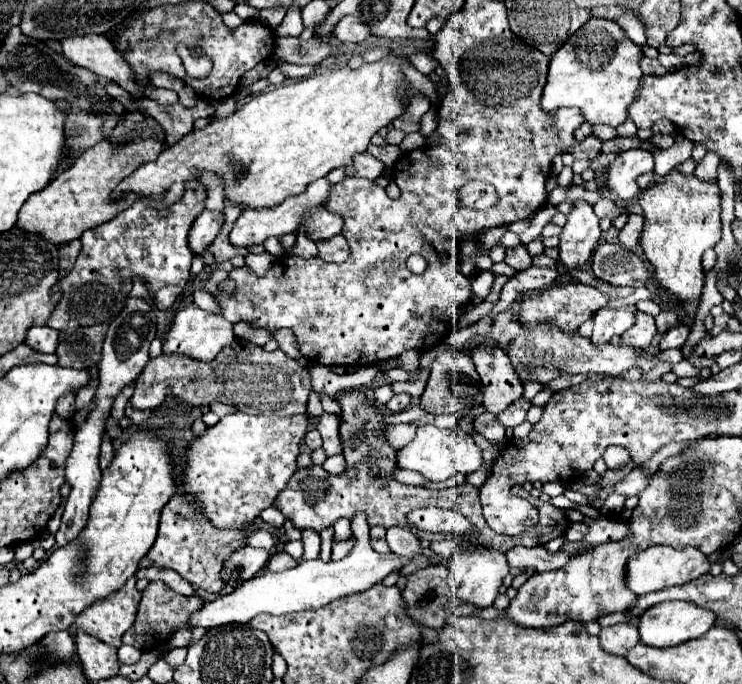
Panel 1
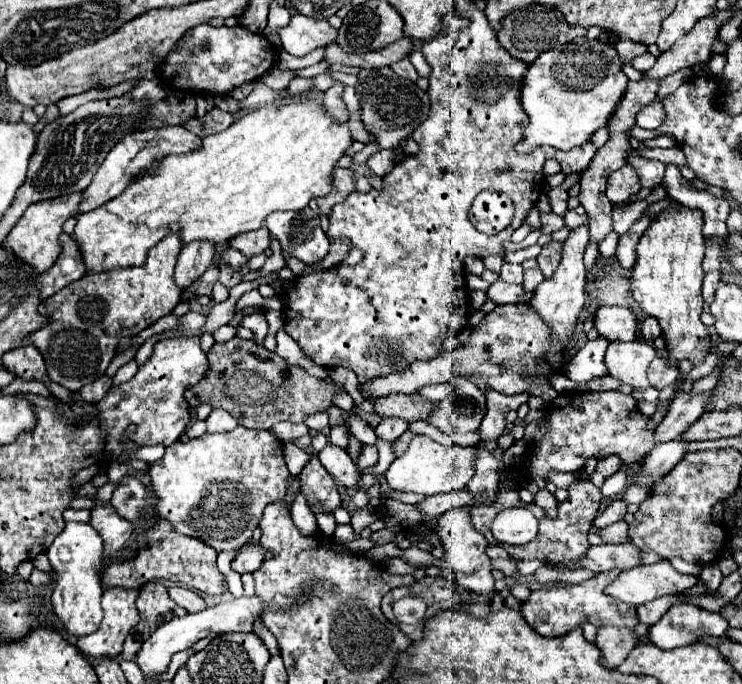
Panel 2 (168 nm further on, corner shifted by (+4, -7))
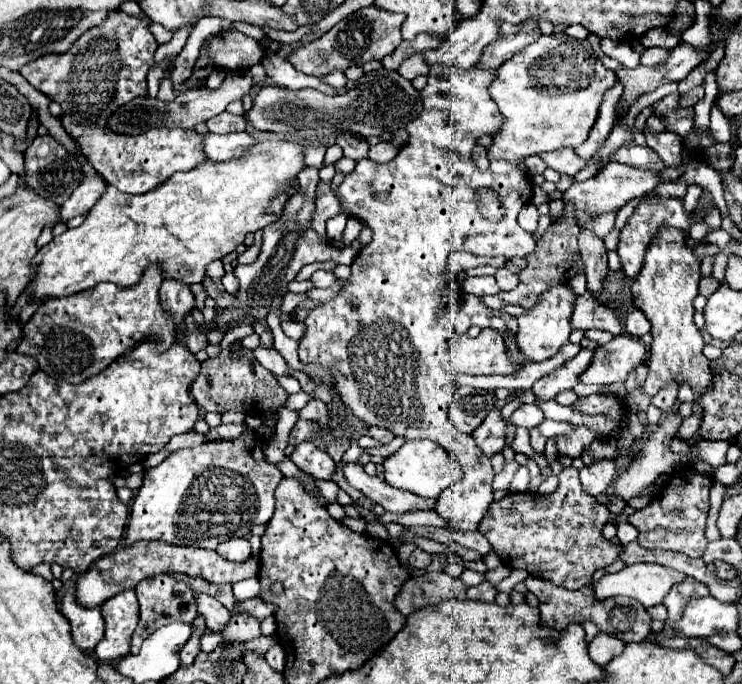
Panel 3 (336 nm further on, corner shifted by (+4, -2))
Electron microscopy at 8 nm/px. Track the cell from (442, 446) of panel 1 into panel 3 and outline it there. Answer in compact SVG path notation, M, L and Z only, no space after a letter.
M428 439L418 441L406 441L392 457L386 457L384 463L384 481L392 487L410 491L420 497L440 497L440 493L452 485L456 479L460 479L460 467L456 467L456 461L438 445Z

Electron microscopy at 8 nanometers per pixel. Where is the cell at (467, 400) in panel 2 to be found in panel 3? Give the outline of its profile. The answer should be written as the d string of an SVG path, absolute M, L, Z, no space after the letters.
M460 387L454 393L450 407L448 407L450 423L462 433L472 433L492 411L494 401L496 401L494 391Z

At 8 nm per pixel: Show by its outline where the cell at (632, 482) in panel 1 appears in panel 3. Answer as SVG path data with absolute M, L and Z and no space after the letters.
M696 411L694 417L688 417L688 419L682 421L682 425L678 427L676 437L678 437L678 439L684 439L684 441L692 439L692 437L696 435L696 431L698 431L698 425L700 425L698 419L702 419L702 411Z

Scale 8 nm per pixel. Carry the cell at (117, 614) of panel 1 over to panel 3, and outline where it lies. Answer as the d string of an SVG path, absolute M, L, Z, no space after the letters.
M132 589L118 593L104 601L100 611L106 621L106 635L96 647L96 657L104 663L112 663L130 653L132 633L138 625L136 593Z

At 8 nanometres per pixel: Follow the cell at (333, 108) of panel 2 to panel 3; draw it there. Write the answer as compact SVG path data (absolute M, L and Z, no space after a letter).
M342 133L336 143L342 147L344 151L344 157L348 159L364 159L368 157L368 145L366 145L366 139L360 137L360 135L352 135L352 133Z

